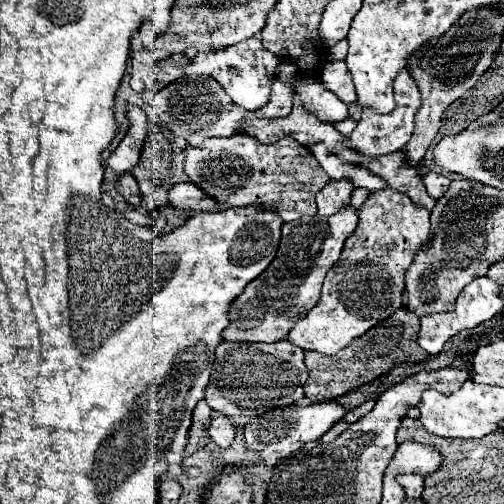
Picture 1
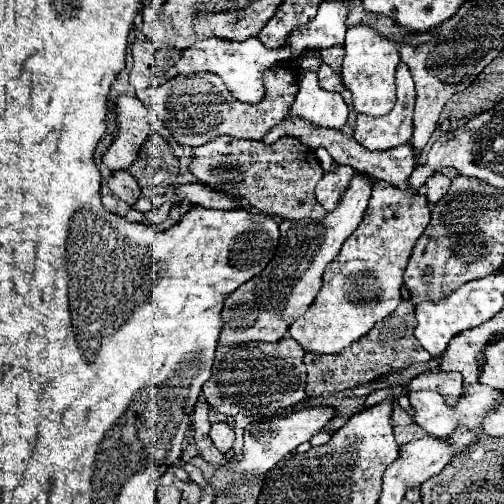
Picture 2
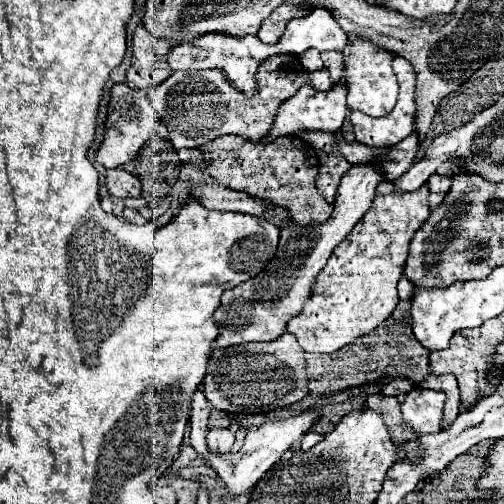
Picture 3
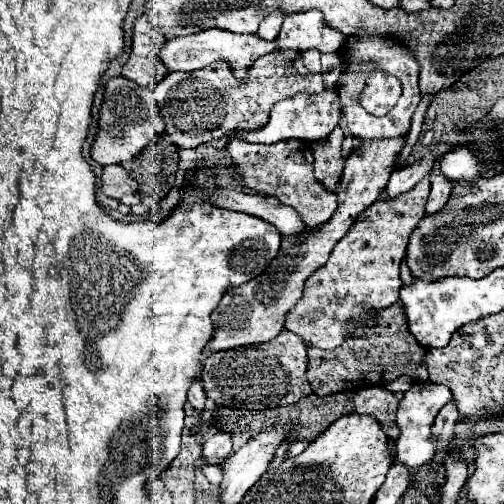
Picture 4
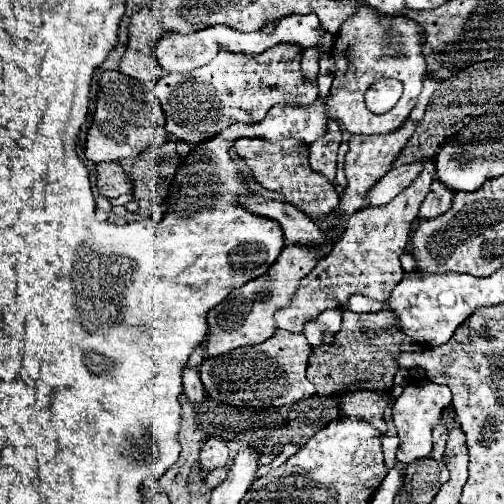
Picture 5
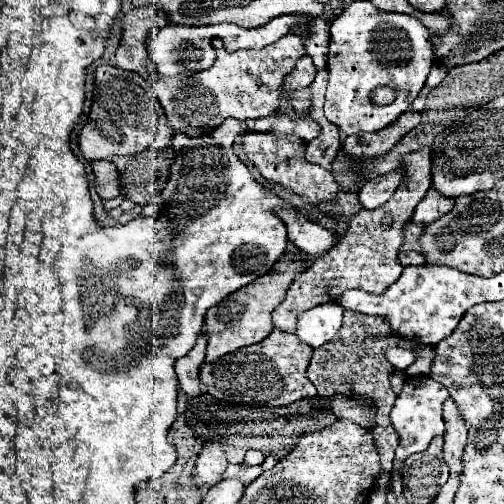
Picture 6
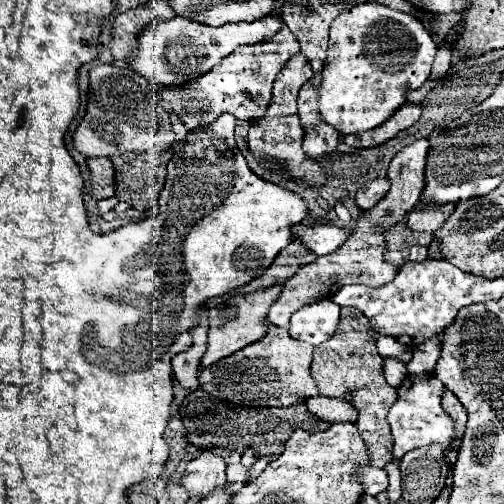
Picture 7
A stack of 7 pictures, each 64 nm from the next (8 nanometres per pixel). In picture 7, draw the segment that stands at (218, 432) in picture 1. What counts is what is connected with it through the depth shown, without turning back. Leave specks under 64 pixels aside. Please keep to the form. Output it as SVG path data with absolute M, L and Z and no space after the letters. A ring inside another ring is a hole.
M206 450L186 464L184 476L180 478L180 486L190 494L190 498L202 500L212 494L212 490L220 490L226 486L228 480L224 468L224 458Z

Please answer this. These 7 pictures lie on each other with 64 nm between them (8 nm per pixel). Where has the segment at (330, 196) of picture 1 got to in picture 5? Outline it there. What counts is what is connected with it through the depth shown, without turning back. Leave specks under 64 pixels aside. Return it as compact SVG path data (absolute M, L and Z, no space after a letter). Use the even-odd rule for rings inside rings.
M328 122L328 130L322 138L318 138L314 144L310 144L310 166L318 172L322 172L328 180L334 180L336 176L336 154L338 146L342 142L342 134L336 122Z

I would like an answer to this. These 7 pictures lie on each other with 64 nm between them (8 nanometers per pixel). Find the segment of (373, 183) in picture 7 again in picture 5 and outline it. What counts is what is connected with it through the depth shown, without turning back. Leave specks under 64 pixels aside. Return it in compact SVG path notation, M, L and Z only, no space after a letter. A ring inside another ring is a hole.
M422 162L404 164L400 168L392 168L380 182L376 182L368 192L368 206L388 204L396 194L400 194L422 170Z

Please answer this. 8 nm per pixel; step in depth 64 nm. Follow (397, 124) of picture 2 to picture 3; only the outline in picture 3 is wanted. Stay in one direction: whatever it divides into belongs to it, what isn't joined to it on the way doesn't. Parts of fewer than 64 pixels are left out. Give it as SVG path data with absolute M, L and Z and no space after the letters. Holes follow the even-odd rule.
M402 56L392 58L392 68L394 74L398 78L400 84L400 94L398 94L398 102L394 106L394 110L384 116L384 118L370 118L364 112L350 112L350 124L354 128L354 136L360 144L372 146L372 148L390 148L392 144L398 144L400 140L404 140L408 134L414 132L414 116L416 116L416 72L412 72L412 64L408 64L408 60L404 60Z

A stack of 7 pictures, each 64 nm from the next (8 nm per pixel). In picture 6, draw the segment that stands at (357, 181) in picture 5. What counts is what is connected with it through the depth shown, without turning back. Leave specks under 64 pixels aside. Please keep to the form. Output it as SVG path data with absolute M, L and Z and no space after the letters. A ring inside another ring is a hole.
M404 112L404 116L400 116L400 120L396 120L396 124L392 124L392 128L382 128L380 132L364 132L360 136L348 136L344 140L344 150L348 154L358 152L360 156L380 156L384 152L388 152L406 132L410 132L416 124L420 122L420 112Z

